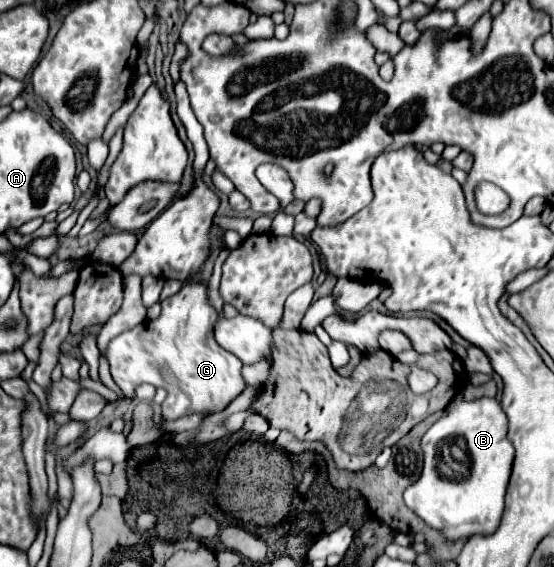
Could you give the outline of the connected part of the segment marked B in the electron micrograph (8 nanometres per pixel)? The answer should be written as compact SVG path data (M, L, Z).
M487 397L475 401L449 401L449 405L443 409L443 415L423 435L421 449L425 453L423 473L415 485L405 489L405 505L415 511L415 515L419 515L425 525L437 529L451 543L469 539L473 535L491 535L499 527L503 515L503 497L509 485L511 465L515 457L515 449L507 439L507 415L501 409L499 401Z

